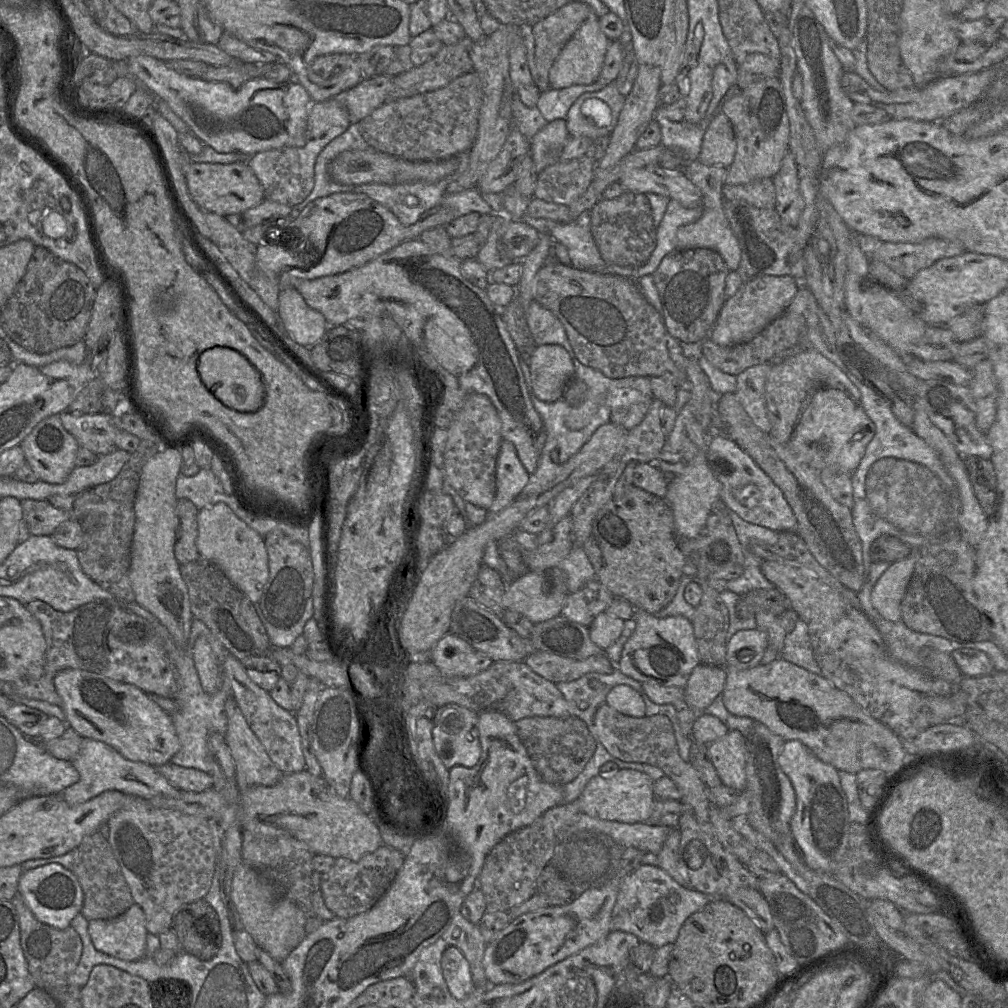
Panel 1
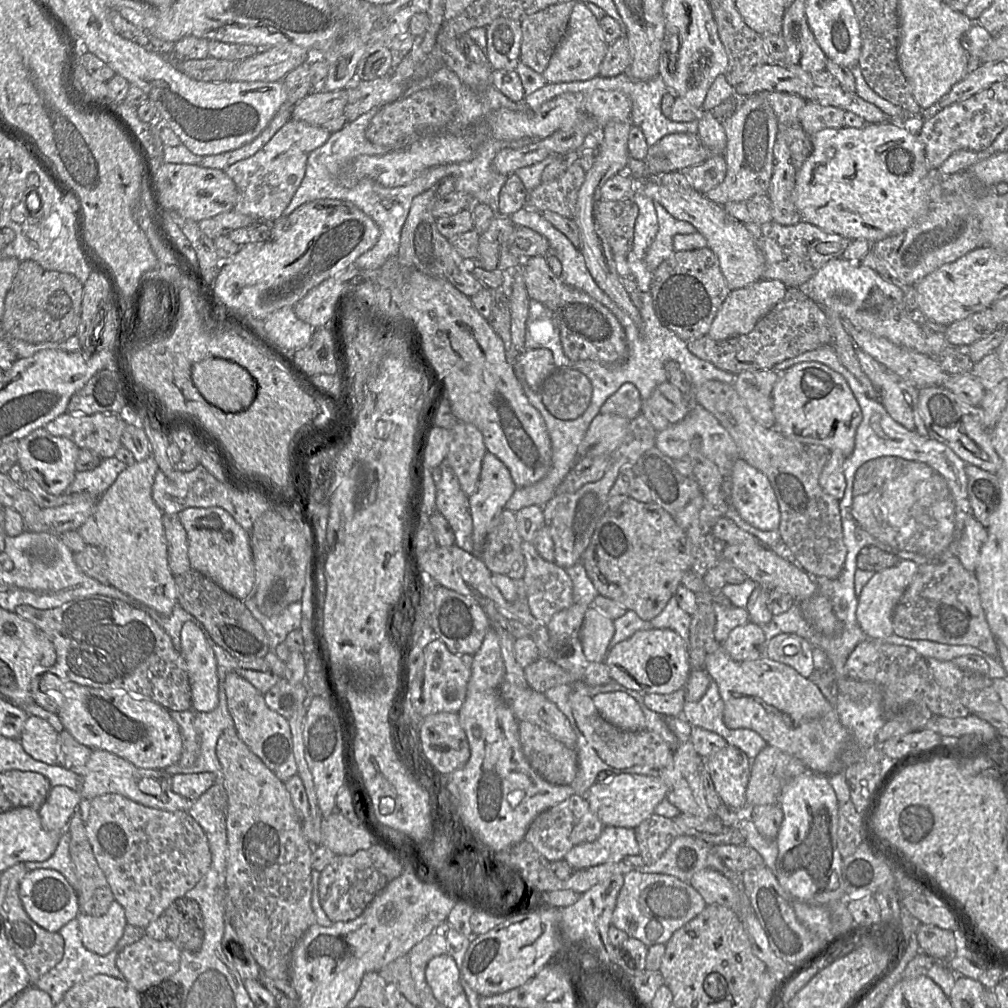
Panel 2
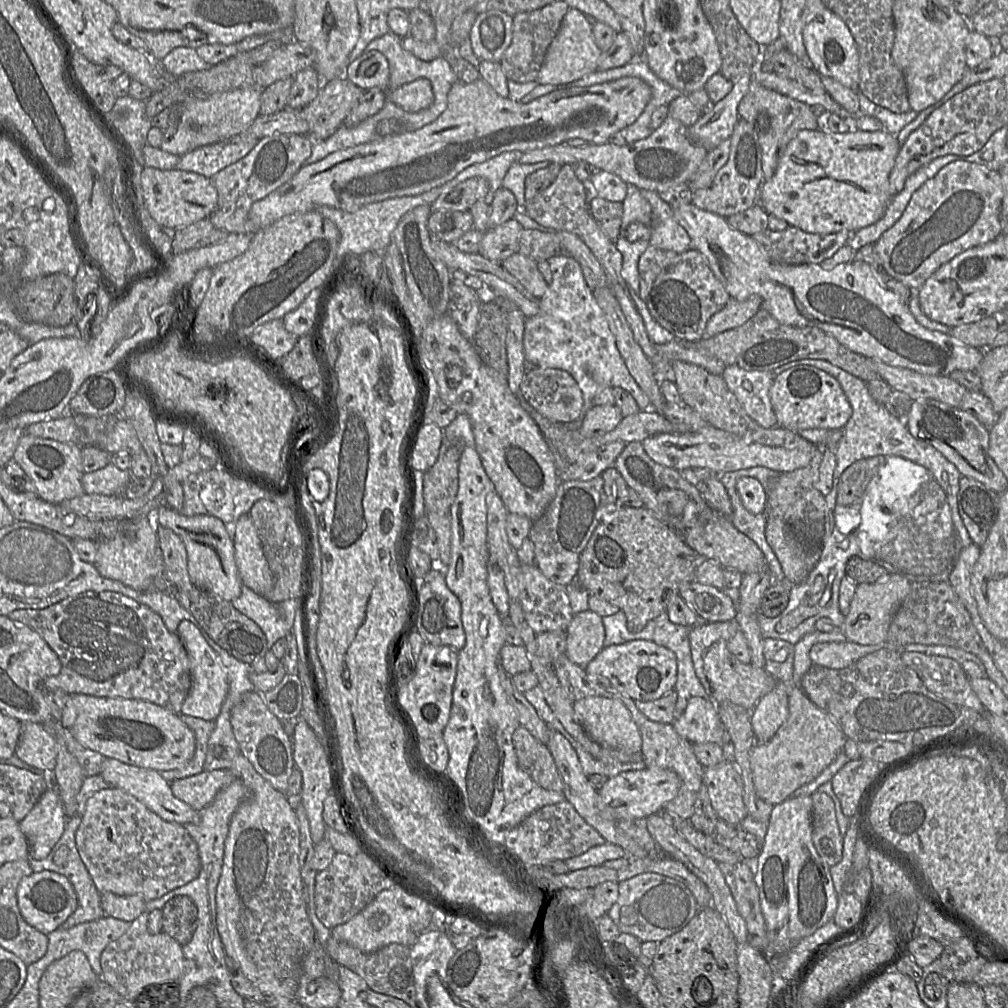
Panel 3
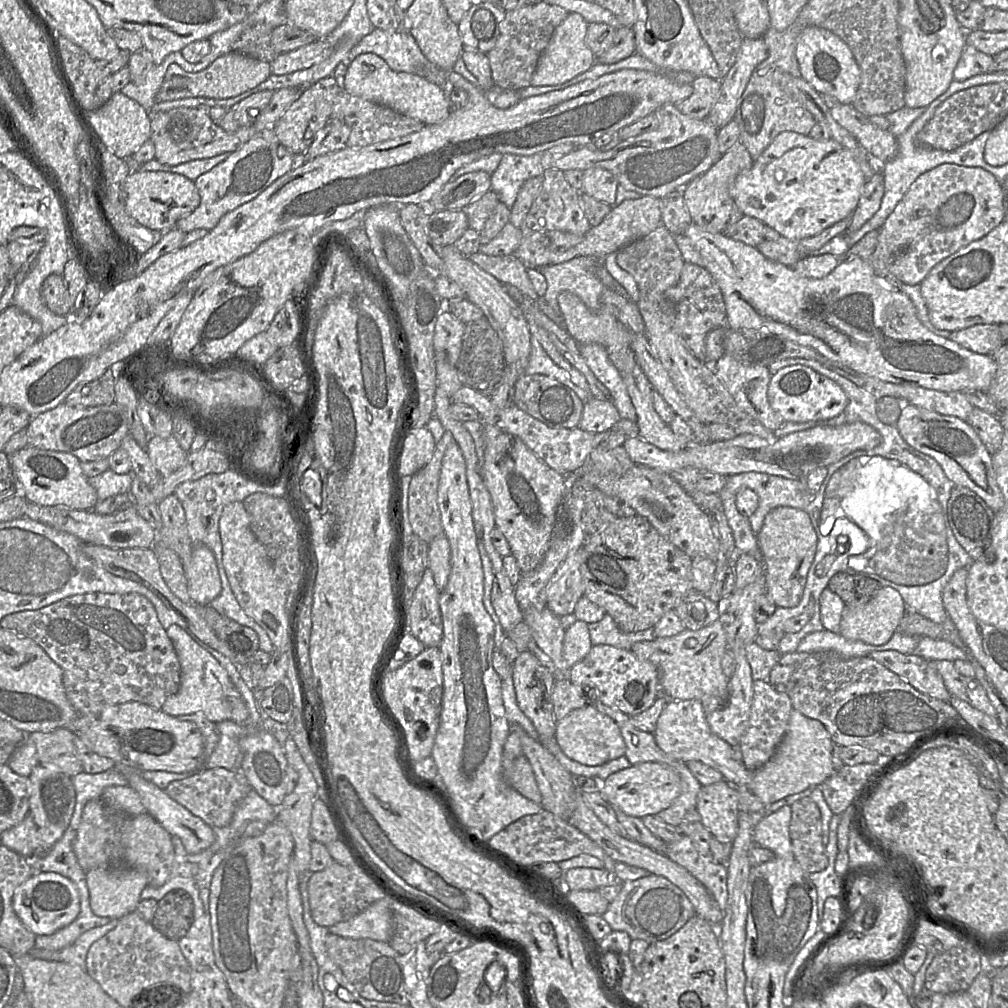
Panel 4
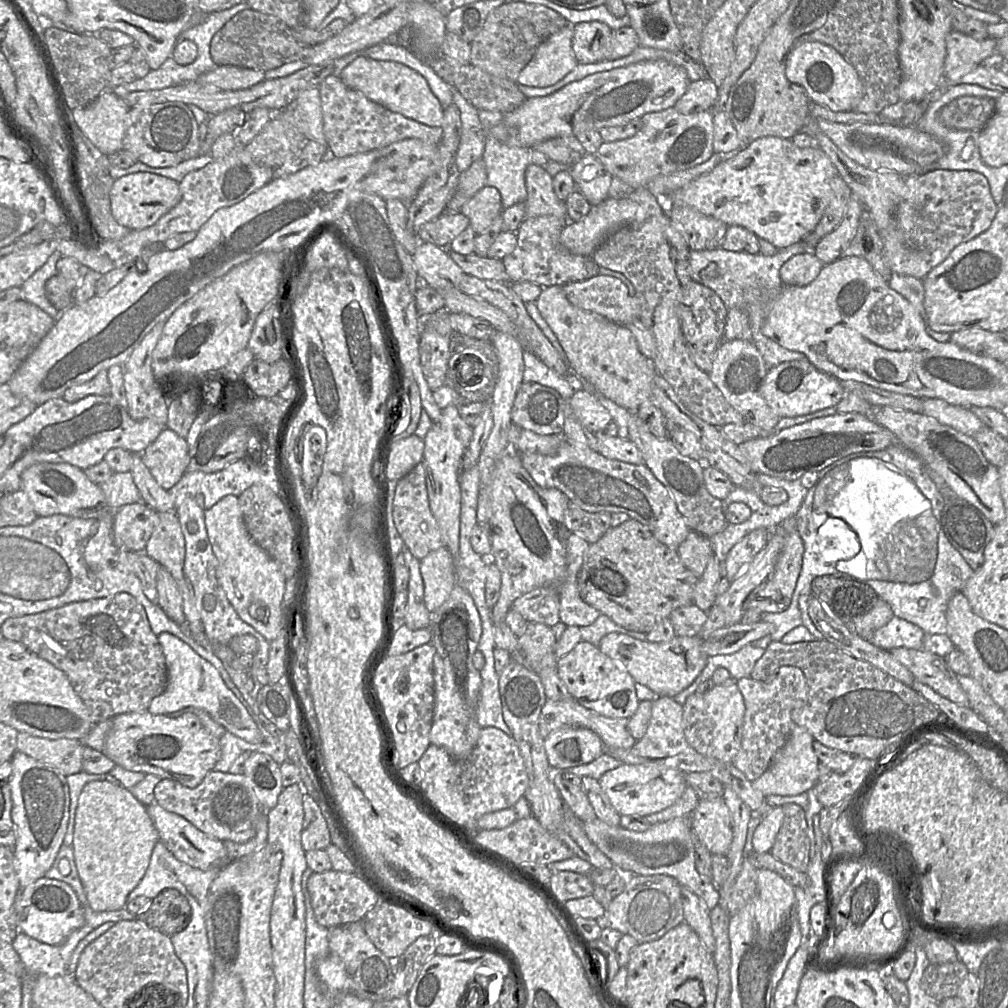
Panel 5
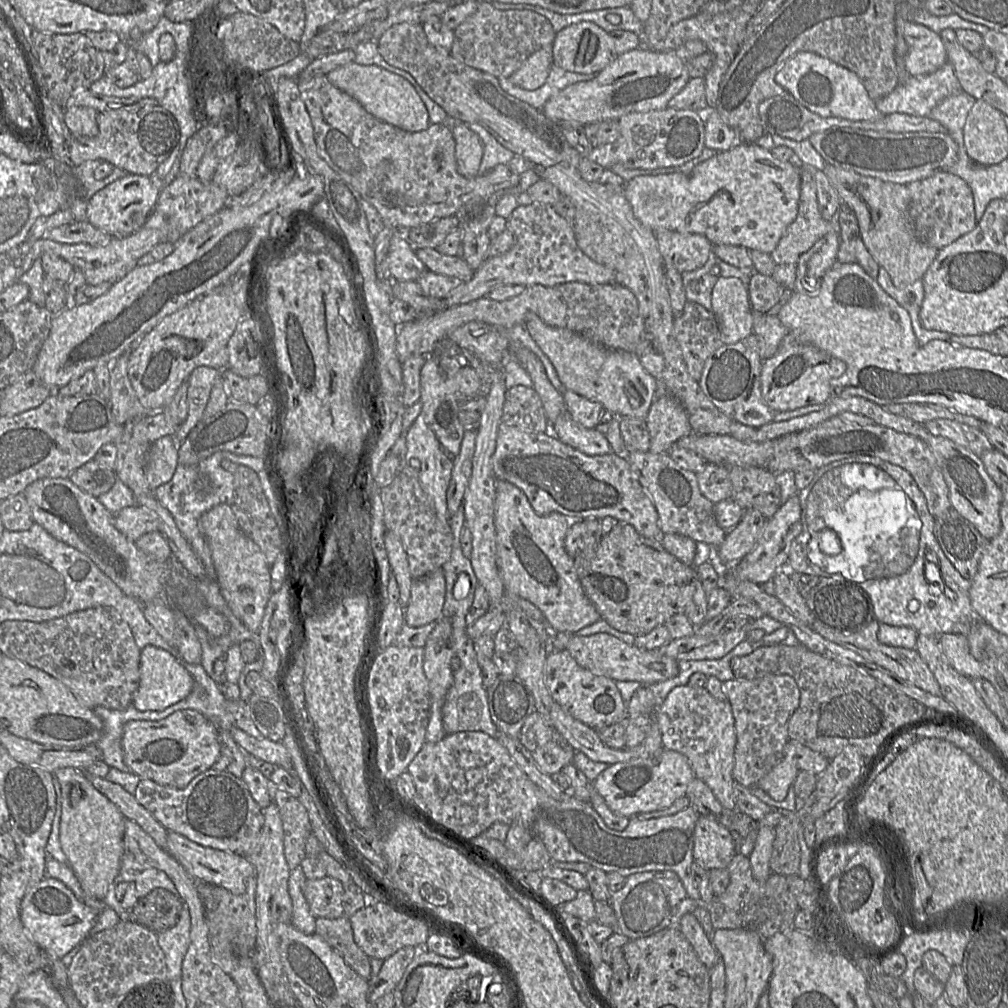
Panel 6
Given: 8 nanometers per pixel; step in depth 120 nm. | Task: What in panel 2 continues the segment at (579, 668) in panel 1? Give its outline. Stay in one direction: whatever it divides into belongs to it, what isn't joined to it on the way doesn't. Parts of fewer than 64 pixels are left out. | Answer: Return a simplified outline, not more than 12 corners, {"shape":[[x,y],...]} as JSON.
{"shape":[[538,658],[524,668],[537,692],[577,679],[551,659]]}

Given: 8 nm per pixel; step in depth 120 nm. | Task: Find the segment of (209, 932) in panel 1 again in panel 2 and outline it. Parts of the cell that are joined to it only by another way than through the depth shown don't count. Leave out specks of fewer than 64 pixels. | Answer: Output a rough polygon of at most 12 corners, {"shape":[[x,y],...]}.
{"shape":[[175,900],[164,912],[167,935],[181,950],[204,940],[199,904]]}

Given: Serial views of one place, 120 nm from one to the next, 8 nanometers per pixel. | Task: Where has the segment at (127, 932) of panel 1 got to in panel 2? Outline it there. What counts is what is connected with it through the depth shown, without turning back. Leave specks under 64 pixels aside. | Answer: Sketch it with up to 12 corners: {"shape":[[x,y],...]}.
{"shape":[[116,901],[106,914],[80,913],[84,946],[112,952],[128,924]]}

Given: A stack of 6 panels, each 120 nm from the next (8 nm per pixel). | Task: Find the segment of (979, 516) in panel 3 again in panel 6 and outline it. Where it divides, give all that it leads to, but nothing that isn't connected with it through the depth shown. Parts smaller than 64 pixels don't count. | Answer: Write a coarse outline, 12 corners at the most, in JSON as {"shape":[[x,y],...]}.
{"shape":[[952,506],[934,535],[972,581],[989,540]]}

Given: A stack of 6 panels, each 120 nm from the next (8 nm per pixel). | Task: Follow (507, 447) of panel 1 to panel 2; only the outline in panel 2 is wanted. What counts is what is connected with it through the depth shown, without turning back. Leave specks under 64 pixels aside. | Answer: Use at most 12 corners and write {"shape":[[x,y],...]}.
{"shape":[[487,452],[468,497],[473,554],[516,489],[506,465]]}

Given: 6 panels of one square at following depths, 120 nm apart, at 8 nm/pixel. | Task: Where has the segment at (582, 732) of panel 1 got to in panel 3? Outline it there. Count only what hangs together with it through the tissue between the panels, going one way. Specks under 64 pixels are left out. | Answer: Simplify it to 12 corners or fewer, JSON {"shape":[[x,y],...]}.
{"shape":[[523,726],[512,738],[518,766],[540,787],[562,791],[547,745]]}

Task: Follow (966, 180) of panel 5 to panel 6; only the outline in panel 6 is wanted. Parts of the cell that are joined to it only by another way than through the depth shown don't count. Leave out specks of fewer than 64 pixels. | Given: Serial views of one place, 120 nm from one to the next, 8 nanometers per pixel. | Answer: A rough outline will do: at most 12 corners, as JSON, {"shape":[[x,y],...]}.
{"shape":[[947,171],[906,186],[919,241],[940,250],[972,231],[973,193]]}

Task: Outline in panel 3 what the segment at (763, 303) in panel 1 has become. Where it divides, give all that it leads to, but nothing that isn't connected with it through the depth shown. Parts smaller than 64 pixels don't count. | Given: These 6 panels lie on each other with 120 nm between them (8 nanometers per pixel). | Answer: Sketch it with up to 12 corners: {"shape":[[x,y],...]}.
{"shape":[[731,299],[709,319],[705,338],[743,325],[760,309],[762,300]]}

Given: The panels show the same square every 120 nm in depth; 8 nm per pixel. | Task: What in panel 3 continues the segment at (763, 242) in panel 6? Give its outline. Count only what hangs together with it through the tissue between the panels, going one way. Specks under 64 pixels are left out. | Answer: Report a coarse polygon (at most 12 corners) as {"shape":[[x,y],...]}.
{"shape":[[802,130],[759,204],[804,232],[850,234],[892,197],[886,130]]}

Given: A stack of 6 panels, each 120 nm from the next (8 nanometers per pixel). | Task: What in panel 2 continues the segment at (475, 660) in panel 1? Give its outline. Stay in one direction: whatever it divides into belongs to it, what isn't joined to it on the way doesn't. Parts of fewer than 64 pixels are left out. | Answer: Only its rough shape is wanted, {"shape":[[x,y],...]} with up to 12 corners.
{"shape":[[438,638],[423,649],[421,721],[458,713],[473,655]]}

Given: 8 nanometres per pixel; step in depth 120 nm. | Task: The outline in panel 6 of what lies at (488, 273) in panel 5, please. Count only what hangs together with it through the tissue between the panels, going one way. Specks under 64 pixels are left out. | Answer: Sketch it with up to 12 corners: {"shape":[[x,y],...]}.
{"shape":[[416,248],[431,272],[461,280],[475,273],[461,255]]}

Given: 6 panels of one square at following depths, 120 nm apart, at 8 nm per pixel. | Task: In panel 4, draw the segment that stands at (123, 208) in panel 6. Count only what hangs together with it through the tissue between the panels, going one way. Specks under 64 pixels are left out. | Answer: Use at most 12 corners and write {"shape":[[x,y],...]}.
{"shape":[[132,171],[125,208],[161,232],[200,203],[194,181]]}

